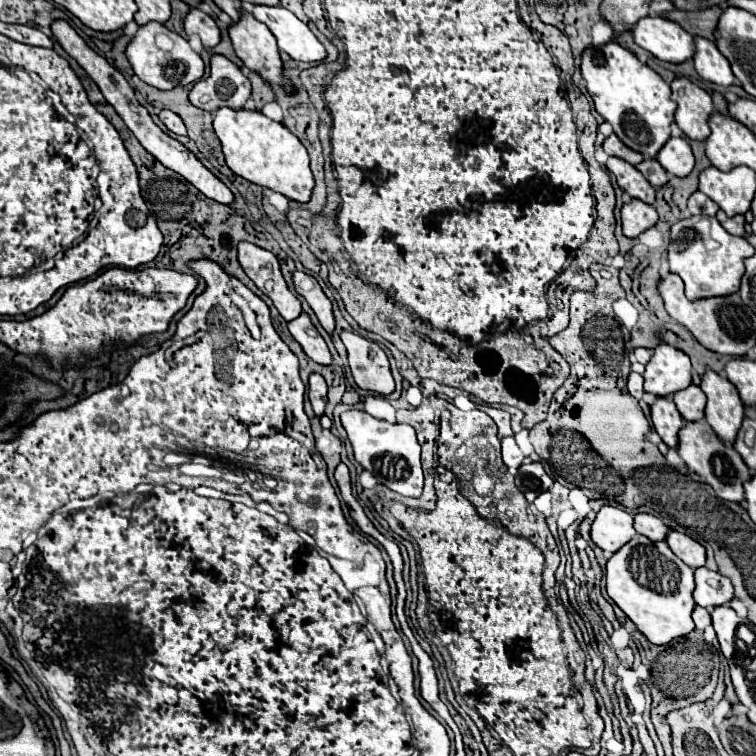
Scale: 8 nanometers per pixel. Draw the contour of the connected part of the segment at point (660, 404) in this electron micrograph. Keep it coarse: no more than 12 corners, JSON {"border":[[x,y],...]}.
{"border":[[672,398],[650,408],[656,432],[668,448],[678,448],[684,418]]}

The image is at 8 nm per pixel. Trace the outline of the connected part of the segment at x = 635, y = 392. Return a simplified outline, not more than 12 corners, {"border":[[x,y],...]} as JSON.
{"border":[[631,372],[628,377],[628,392],[637,400],[644,394],[644,378]]}

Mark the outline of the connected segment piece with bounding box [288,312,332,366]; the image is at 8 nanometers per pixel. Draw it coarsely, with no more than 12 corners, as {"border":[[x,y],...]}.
{"border":[[306,312],[288,322],[304,354],[324,366],[332,354]]}

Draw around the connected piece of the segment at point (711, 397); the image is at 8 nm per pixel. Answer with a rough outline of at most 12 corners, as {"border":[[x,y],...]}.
{"border":[[706,372],[706,422],[734,444],[744,420],[736,388]]}

